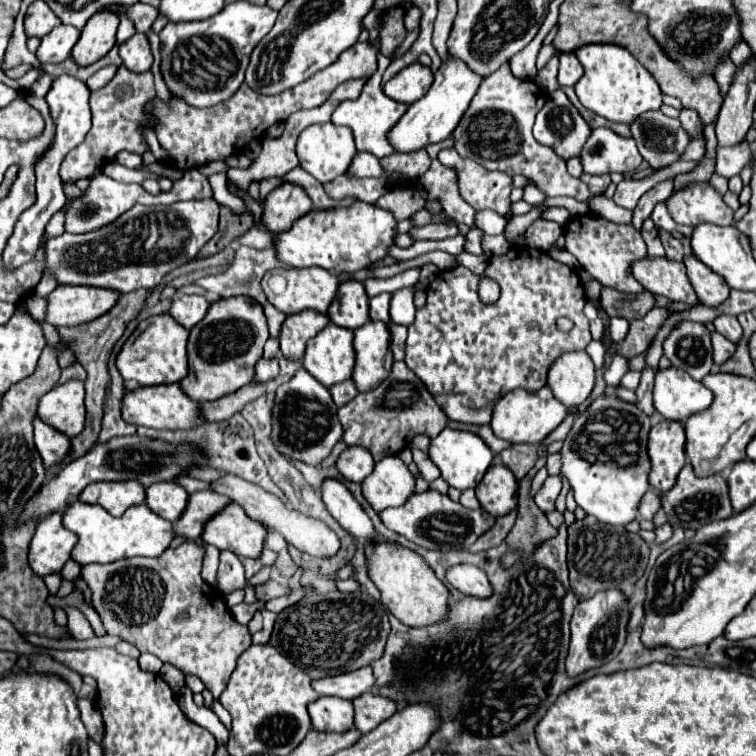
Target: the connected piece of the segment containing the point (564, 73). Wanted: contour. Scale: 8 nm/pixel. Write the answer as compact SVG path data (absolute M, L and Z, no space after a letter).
M573 53L559 55L559 83L565 87L573 87L583 77L583 65Z

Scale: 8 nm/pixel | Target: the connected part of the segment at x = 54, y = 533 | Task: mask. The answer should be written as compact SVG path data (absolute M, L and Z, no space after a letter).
M53 513L39 521L29 545L29 565L35 575L47 577L57 573L67 563L77 537L63 529L61 513Z

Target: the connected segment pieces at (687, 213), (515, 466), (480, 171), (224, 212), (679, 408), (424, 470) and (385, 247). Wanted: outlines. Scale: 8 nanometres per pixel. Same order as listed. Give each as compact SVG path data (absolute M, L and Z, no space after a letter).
M709 183L687 185L683 191L673 193L667 199L667 209L681 225L695 227L699 223L733 223L733 211L723 203L723 197L719 197L719 193L715 193Z
M511 445L499 457L513 471L515 479L521 481L537 461L537 445Z
M455 148L443 149L439 161L457 172L461 197L475 209L493 209L499 215L509 213L511 201L511 177L507 173L487 171L471 158L461 158Z
M221 209L219 231L217 231L217 235L211 241L207 241L207 245L203 245L203 249L199 251L197 259L205 259L209 255L219 253L229 243L233 243L237 237L241 237L243 233L247 233L251 227L253 227L253 215L249 211L243 213L241 217L235 217L229 209Z
M659 369L655 373L653 405L667 421L683 423L693 413L707 409L713 393L689 377L683 369Z
M413 449L413 461L415 461L421 477L423 477L427 483L435 481L435 479L441 475L441 473L439 473L439 467L429 459L427 453L423 453L423 451L419 451L419 449Z
M357 201L351 207L309 211L299 221L295 221L287 233L277 235L275 249L279 253L279 259L291 267L317 265L335 273L355 273L387 257L387 251L395 245L397 233L397 219L391 211Z

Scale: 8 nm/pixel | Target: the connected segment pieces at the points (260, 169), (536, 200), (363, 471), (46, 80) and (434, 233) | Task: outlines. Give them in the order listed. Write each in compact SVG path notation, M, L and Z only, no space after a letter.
M365 79L345 81L343 85L339 85L339 89L335 89L335 93L331 93L331 97L329 97L319 109L309 109L309 111L297 111L297 113L293 113L293 115L289 117L289 123L287 123L287 127L285 127L285 133L283 133L279 139L265 139L265 141L263 141L263 151L261 151L259 157L251 163L249 169L229 169L229 171L227 171L229 183L231 183L235 189L247 191L253 181L259 183L259 181L269 179L269 177L283 177L285 173L289 173L291 169L295 169L295 167L299 165L299 159L297 159L297 153L295 153L295 141L297 141L299 133L301 133L305 127L313 125L313 123L327 123L341 101L359 97L359 93L361 93L361 89L363 89L365 83L367 83Z
M527 183L523 187L523 201L527 201L529 205L539 205L543 199L545 199L545 195L537 187L533 187L533 183Z
M347 447L335 461L337 471L347 481L355 481L355 483L361 483L363 477L371 473L371 465L375 465L375 461L363 447Z
M41 73L39 79L31 85L31 95L35 95L35 97L45 97L47 91L49 91L49 87L51 87L51 83L53 83L53 77L47 75L47 73Z
M425 225L425 227L413 227L411 235L415 239L447 239L459 235L457 225Z

